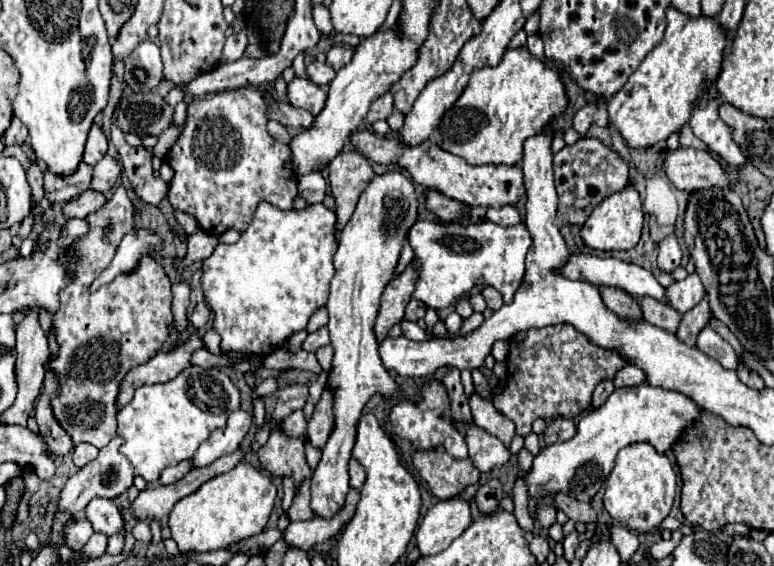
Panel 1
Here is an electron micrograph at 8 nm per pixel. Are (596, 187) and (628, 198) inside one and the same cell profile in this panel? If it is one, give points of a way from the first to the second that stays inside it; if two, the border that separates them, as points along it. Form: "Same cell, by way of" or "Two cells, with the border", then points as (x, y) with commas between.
Two cells, with the border (578, 228), (585, 224), (585, 221), (591, 216), (593, 209), (601, 201), (610, 197), (613, 193), (623, 191), (630, 184)

